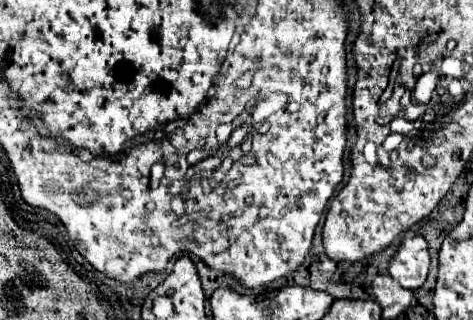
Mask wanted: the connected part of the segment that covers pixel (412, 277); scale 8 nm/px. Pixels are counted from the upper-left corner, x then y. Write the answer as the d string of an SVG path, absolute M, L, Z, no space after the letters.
M422 236L404 238L388 264L388 274L404 288L416 290L424 284L430 268L430 254Z

